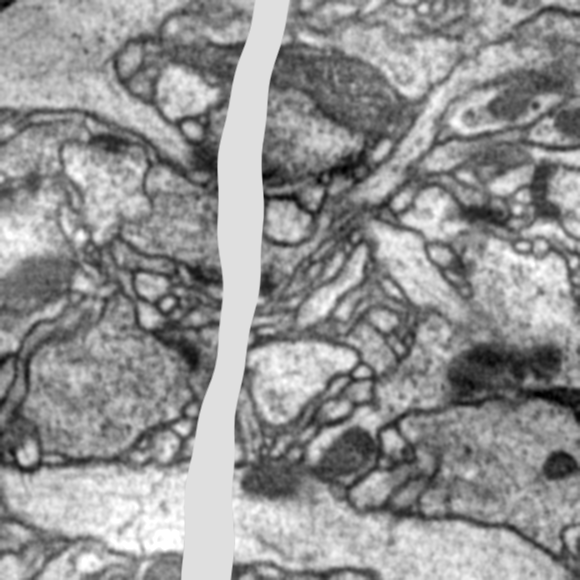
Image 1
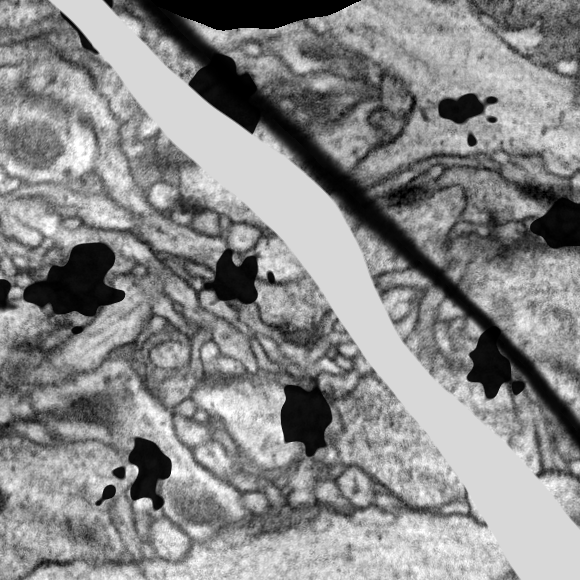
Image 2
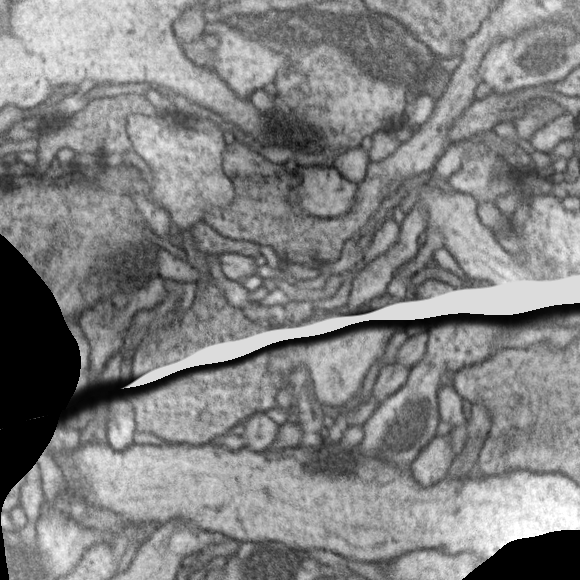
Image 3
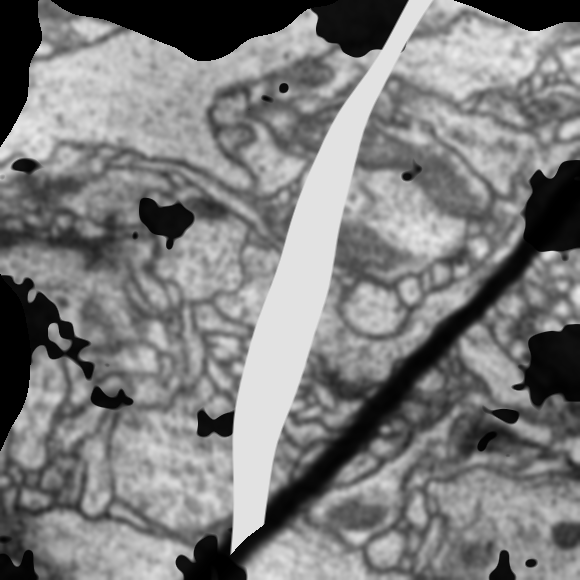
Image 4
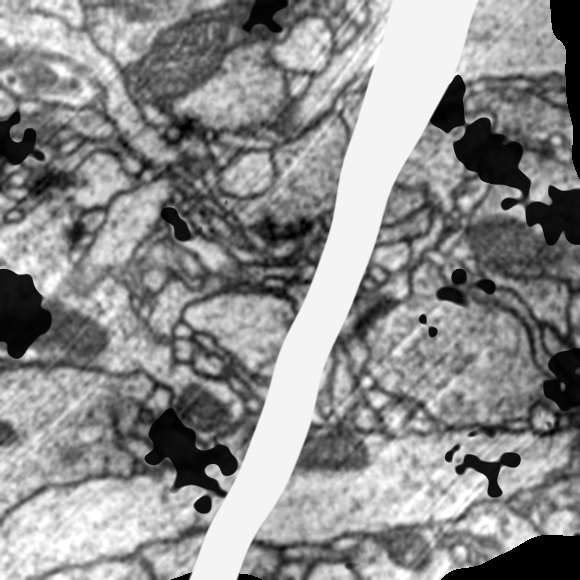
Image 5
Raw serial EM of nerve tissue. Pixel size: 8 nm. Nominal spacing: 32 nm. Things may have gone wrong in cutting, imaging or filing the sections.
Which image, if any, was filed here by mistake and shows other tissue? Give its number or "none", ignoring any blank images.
none

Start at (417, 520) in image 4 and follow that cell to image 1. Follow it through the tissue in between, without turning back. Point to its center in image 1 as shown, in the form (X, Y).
(393, 444)

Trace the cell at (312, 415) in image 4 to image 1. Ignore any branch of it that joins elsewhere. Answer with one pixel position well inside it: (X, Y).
(198, 319)

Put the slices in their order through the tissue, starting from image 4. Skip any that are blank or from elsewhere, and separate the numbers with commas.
4, 2, 3, 1, 5

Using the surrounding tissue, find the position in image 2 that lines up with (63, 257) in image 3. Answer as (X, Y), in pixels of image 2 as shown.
(541, 314)

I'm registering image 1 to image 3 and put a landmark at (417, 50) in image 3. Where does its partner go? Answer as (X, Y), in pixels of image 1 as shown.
(382, 94)

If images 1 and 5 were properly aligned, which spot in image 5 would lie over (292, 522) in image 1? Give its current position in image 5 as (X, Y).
(315, 493)

